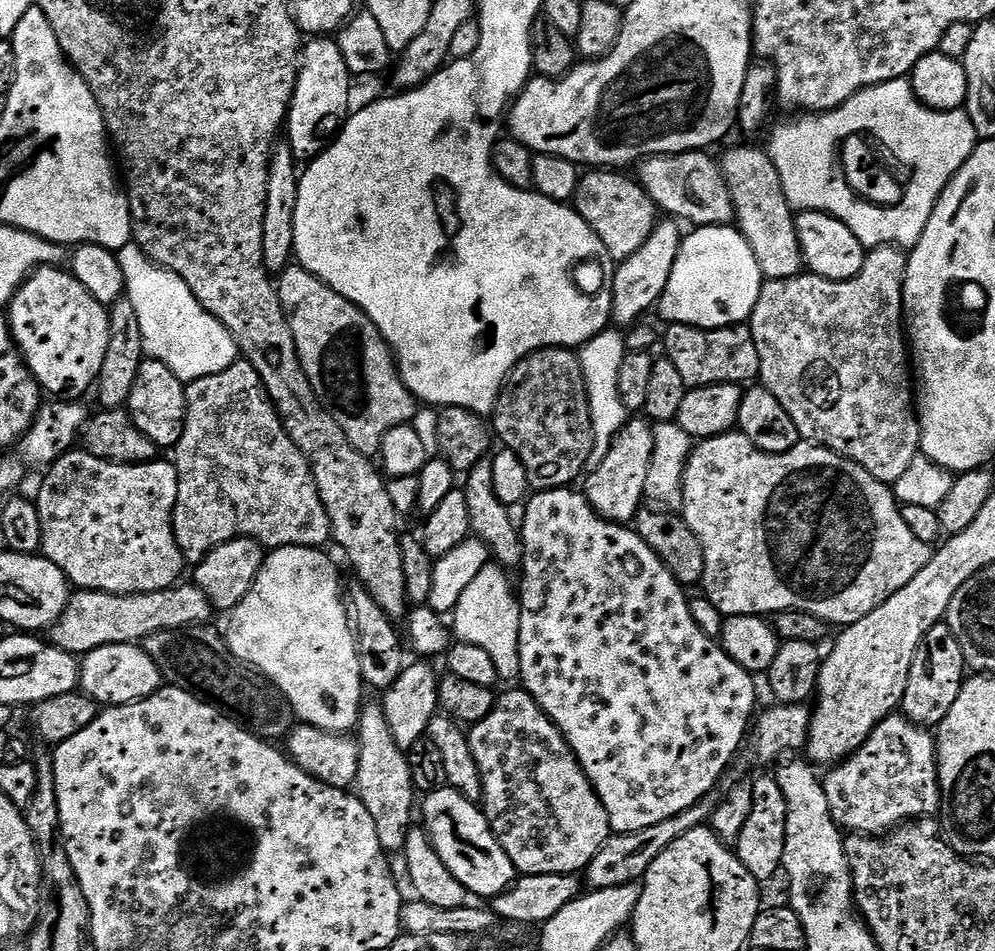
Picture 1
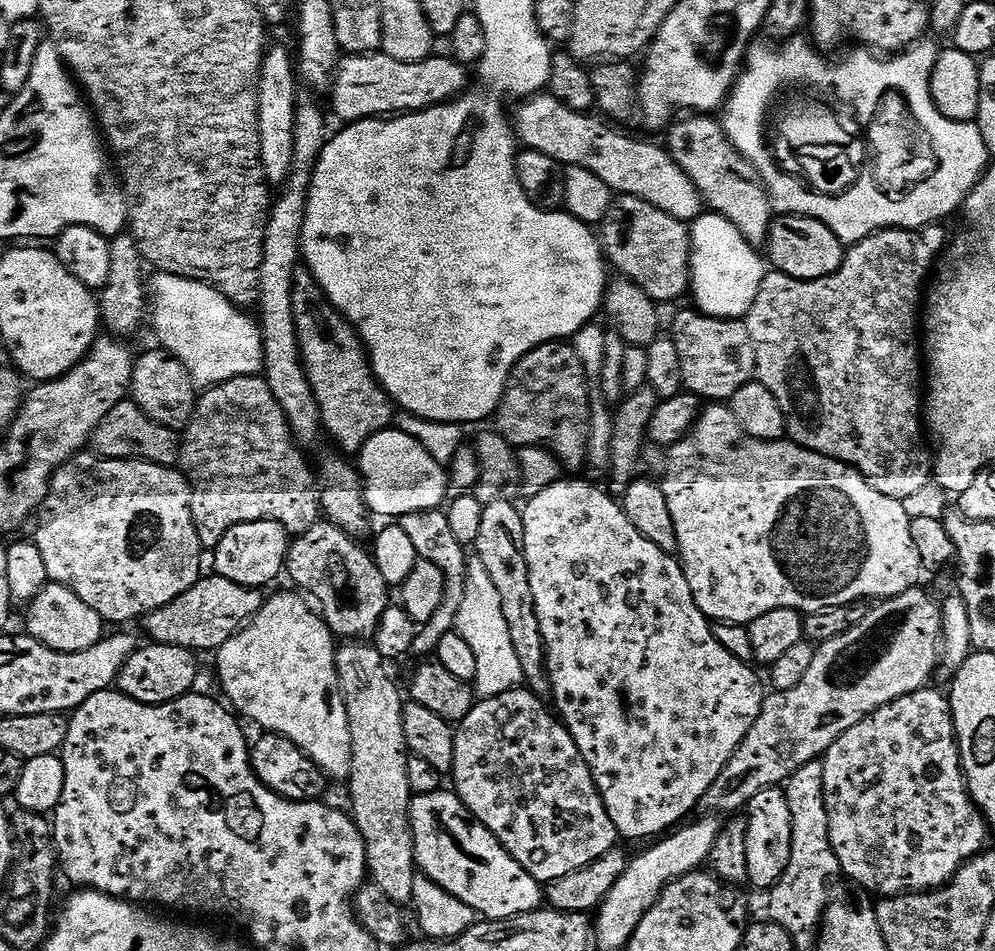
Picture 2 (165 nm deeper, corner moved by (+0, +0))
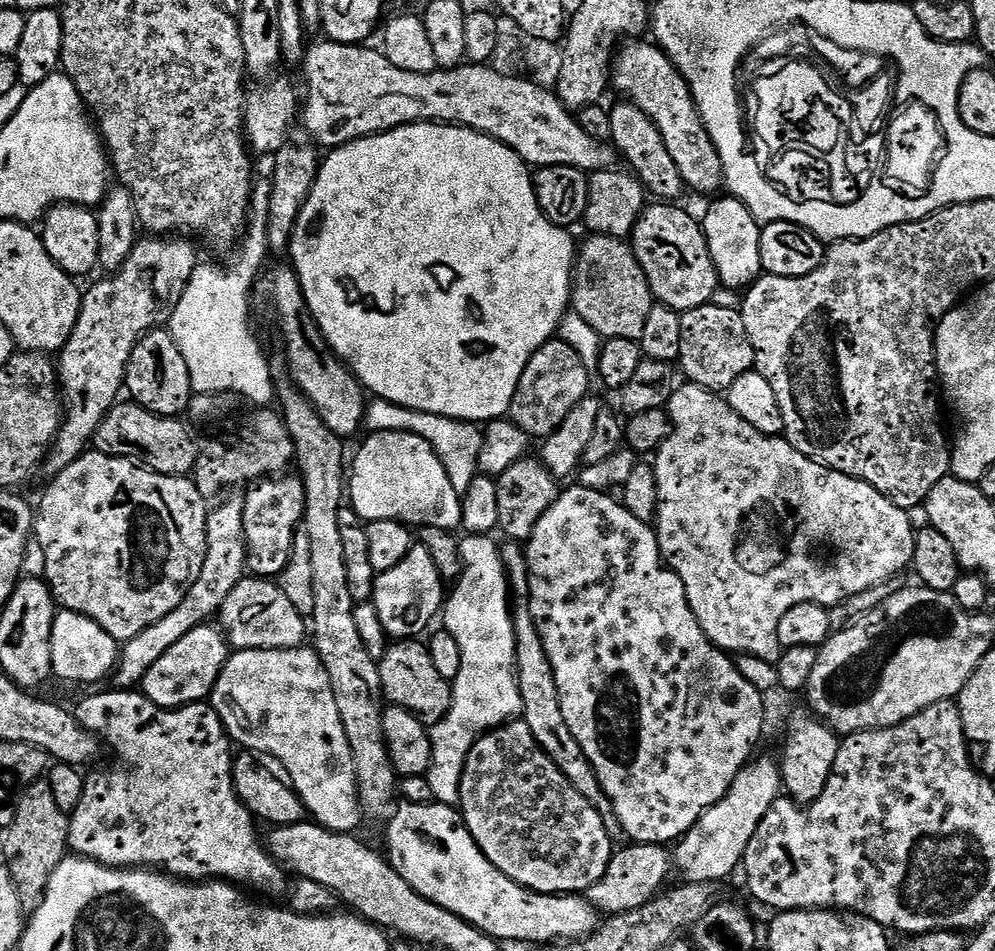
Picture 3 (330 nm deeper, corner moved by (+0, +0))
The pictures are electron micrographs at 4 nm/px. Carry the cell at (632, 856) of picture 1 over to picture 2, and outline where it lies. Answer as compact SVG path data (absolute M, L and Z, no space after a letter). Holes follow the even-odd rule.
M913 586L890 600L877 603L868 611L866 618L854 626L854 630L819 645L806 678L802 678L794 690L773 691L765 695L764 705L750 734L740 743L708 791L706 805L708 804L709 810L736 814L747 809L754 794L783 785L799 768L819 761L830 750L830 746L842 738L842 734L861 724L867 716L872 716L887 704L893 704L903 696L914 694L925 687L931 681L928 679L936 672L936 664L938 668L942 660L943 618L941 601L927 596L920 586Z

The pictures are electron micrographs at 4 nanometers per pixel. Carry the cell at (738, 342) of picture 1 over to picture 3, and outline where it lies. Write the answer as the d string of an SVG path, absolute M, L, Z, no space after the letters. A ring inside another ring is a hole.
M719 302L703 304L683 313L680 325L682 334L678 361L680 360L680 368L684 371L685 381L709 388L711 392L724 394L734 378L742 378L742 374L753 371L756 363L754 346L750 346L746 326L735 307L723 308Z

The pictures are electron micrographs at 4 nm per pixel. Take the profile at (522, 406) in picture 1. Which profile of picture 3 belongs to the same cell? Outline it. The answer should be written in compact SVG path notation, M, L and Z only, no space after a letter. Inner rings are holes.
M553 338L551 340L547 340L545 344L539 348L539 350L533 354L530 359L526 362L526 366L522 370L522 376L520 378L520 381L518 382L518 386L514 390L514 398L510 402L510 406L508 407L508 416L510 417L510 420L515 423L516 425L523 425L525 423L524 416L564 416L560 418L568 418L573 415L577 411L576 403L579 402L580 399L583 398L584 395L588 392L588 376L590 376L590 370L588 367L585 366L584 360L581 358L581 356L573 350L571 346L569 346L564 340L561 340L559 338Z

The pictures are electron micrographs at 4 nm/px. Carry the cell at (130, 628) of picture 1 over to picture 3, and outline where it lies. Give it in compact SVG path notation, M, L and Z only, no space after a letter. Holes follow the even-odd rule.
M249 575L230 590L230 598L220 607L218 624L233 649L254 648L269 652L275 648L298 648L306 640L306 620L286 598L279 583Z

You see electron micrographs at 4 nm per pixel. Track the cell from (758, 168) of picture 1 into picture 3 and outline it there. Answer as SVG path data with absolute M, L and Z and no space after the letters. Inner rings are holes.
M632 38L628 44L615 53L614 63L610 69L610 84L621 92L629 104L638 106L638 110L652 119L670 150L670 158L678 166L685 185L696 192L716 192L724 184L722 162L718 150L704 129L704 123L692 97L692 88L688 80L674 66L674 62L655 43L647 44L644 38Z

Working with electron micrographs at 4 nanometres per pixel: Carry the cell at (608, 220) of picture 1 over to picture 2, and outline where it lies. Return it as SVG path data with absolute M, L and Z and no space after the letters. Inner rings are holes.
M617 195L608 207L608 213L602 225L602 251L607 263L621 272L625 281L637 284L650 299L657 302L676 300L690 288L690 265L692 263L692 233L685 221L674 218L658 206L646 202L637 196Z

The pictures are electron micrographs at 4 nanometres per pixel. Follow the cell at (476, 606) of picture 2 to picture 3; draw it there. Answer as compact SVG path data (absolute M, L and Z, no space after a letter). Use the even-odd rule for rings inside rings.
M472 544L462 556L462 571L455 581L456 589L447 593L442 609L442 628L454 638L461 651L461 665L458 674L451 681L452 708L440 720L431 725L432 761L426 777L432 791L432 800L453 806L460 803L460 783L464 773L464 763L474 746L474 742L484 733L509 723L522 713L522 694L516 681L516 639L512 625L510 589L508 575L500 558L500 548L492 544Z

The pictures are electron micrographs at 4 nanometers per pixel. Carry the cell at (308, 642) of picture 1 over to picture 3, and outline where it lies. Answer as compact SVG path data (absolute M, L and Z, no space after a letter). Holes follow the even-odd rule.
M311 647L275 648L269 652L254 648L233 651L224 663L216 685L212 687L210 703L220 715L229 737L241 749L264 752L283 764L304 803L307 815L315 823L332 832L352 834L357 831L362 805L360 792L356 788L354 758L338 714L338 702L334 702L330 678L323 662Z

